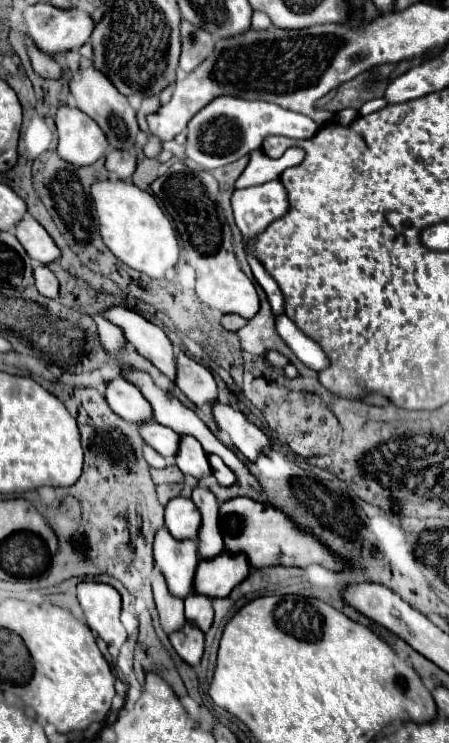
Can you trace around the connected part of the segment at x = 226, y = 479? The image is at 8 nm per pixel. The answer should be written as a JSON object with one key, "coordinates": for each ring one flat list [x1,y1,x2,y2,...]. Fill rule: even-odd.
{"coordinates":[[208,455,208,463,212,467,212,475,218,479,220,485,232,485,236,481,236,475,224,465,224,461,218,455]]}

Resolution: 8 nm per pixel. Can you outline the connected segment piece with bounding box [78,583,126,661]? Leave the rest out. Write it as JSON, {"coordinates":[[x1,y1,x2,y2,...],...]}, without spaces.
{"coordinates":[[78,583,78,601,86,615,88,627,108,643,112,661,116,661,126,631,120,623,120,595,104,583]]}

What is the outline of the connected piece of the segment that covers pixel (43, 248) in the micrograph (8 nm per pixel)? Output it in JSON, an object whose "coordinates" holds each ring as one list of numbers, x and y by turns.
{"coordinates":[[26,215,16,227,14,235,18,237,20,245,26,249,26,253,40,261,40,263,52,263,60,257,60,249,52,241,52,237,46,233,46,229,30,215]]}

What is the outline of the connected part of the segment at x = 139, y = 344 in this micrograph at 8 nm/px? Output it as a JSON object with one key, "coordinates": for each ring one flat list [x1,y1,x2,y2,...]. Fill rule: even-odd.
{"coordinates":[[122,305,104,309,102,317,122,329,124,339,130,347,134,347,142,357,156,365,166,377,174,379,174,347,158,325]]}

